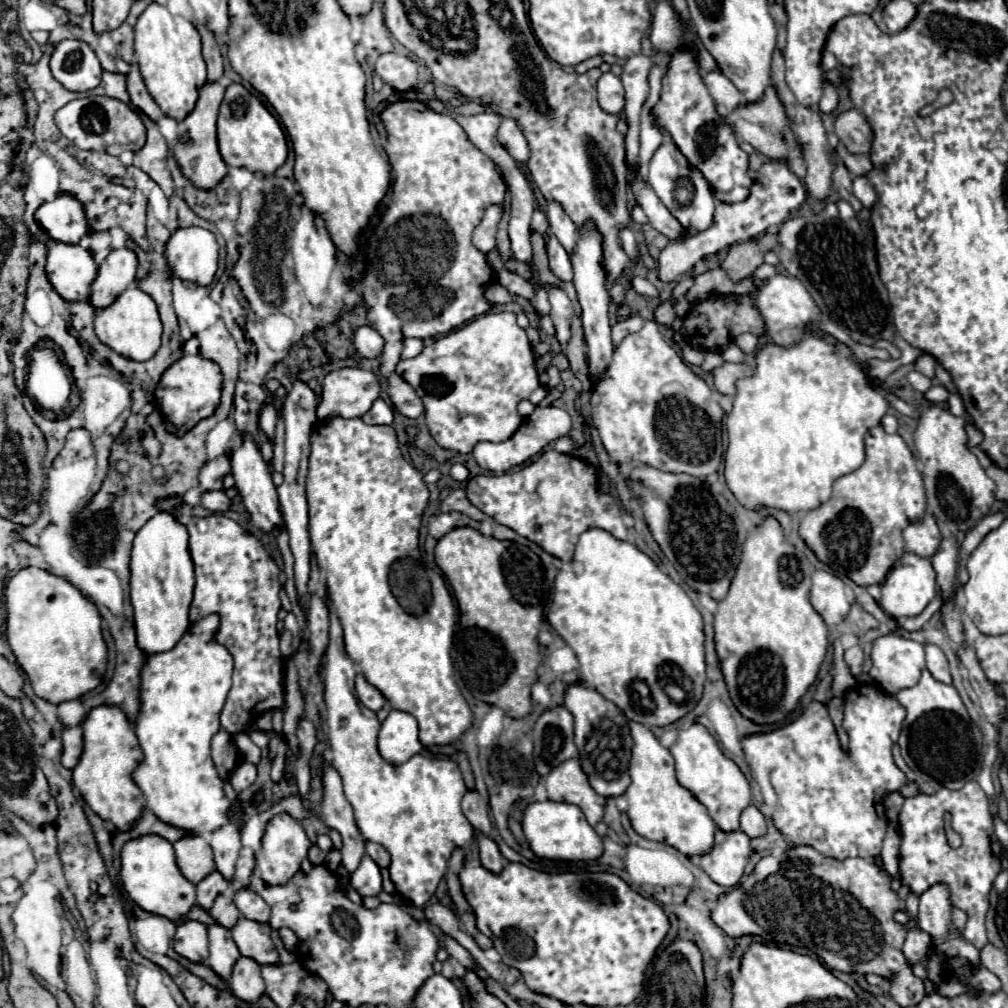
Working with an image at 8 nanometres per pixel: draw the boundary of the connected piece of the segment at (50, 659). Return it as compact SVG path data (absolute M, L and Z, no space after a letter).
M41 567L21 569L5 587L5 605L7 641L37 697L59 705L63 701L79 699L101 683L107 665L101 615L69 581L51 575Z

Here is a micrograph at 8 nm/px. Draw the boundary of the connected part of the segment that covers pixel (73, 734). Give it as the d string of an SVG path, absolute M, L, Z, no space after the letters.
M65 727L63 729L63 755L61 755L61 763L63 767L73 769L81 757L83 751L83 731L81 727Z

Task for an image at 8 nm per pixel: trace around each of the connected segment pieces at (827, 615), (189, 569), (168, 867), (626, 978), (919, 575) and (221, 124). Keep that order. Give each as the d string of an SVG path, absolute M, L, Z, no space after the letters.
M821 569L813 573L811 603L829 627L841 623L851 607L849 597L845 593L845 583L837 575Z
M161 511L137 533L131 553L131 603L135 609L137 643L147 653L173 649L189 627L195 571L189 553L189 531L173 513Z
M141 835L131 839L121 849L121 879L129 897L145 911L179 921L195 905L195 885L189 883L177 863L173 845L159 835Z
M509 861L499 873L479 867L463 867L459 873L465 899L475 911L477 927L489 935L503 963L521 971L527 987L569 1005L629 1005L641 993L645 969L669 931L663 907L635 893L613 873L545 873L523 863Z
M905 553L893 565L893 571L887 573L887 579L881 587L879 605L893 617L913 617L913 615L919 615L927 607L927 603L935 597L935 593L937 593L937 581L935 581L935 571L933 571L931 561L925 557L919 557L915 553Z
M241 83L227 85L217 121L217 139L219 151L229 167L247 167L255 173L273 175L287 159L287 139L279 121L263 105L263 101Z

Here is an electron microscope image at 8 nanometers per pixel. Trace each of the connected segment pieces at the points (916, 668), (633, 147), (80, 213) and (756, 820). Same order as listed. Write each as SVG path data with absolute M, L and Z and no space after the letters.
M887 633L873 641L873 669L869 675L891 695L917 683L925 667L923 645L899 633Z
M637 53L629 57L623 65L621 81L625 87L625 115L629 121L629 133L625 137L625 149L627 149L627 165L637 165L637 155L639 155L639 113L641 105L645 103L649 95L649 73L653 69L653 61Z
M61 193L53 201L43 203L35 211L35 219L51 239L61 243L75 245L89 231L83 203L69 193Z
M749 805L741 813L741 831L747 833L749 837L761 837L761 835L765 835L765 831L767 831L765 817L763 817L763 813L755 805Z

